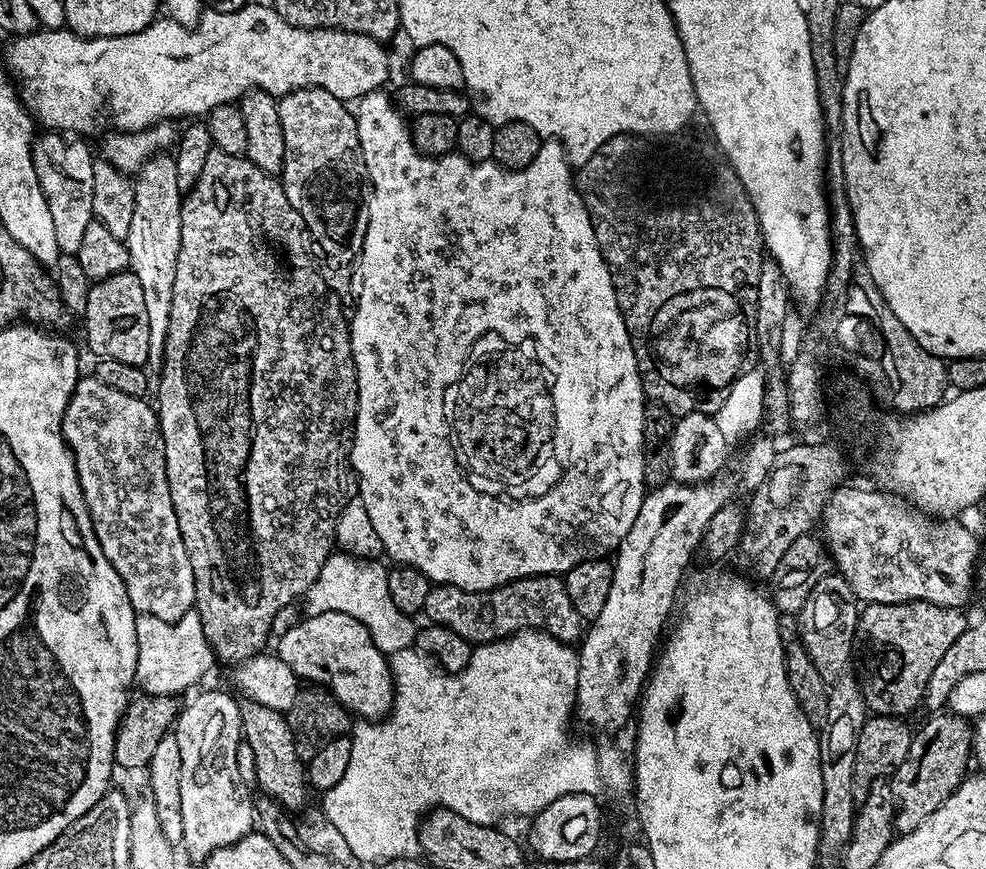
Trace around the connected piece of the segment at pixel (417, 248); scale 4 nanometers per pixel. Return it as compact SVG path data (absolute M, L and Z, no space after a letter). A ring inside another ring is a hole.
M379 90L377 92L368 93L360 97L354 104L354 115L356 117L356 125L358 126L358 142L364 151L364 161L366 162L366 170L368 177L372 183L372 201L370 202L370 222L366 226L366 238L364 245L360 251L358 261L358 291L355 293L356 313L351 313L350 327L352 330L352 353L354 354L354 366L356 367L356 377L358 378L358 410L356 411L356 436L352 440L352 470L355 479L358 481L358 499L366 506L366 514L370 514L370 523L374 525L374 531L377 532L378 538L382 538L382 546L386 553L387 559L396 561L397 565L408 565L416 568L429 580L436 584L453 584L467 592L488 592L491 588L501 588L503 584L509 584L515 580L525 580L528 576L555 576L569 572L574 566L578 566L584 560L594 560L597 558L607 557L609 554L615 553L621 542L626 538L626 534L630 530L630 526L634 526L634 518L638 518L638 510L642 506L646 495L646 485L644 482L644 457L646 455L646 445L644 443L644 410L646 407L646 393L644 384L640 380L640 371L638 370L638 362L634 354L634 346L630 342L630 334L626 330L626 322L620 313L618 306L618 298L614 290L614 282L610 270L606 266L606 262L602 258L602 250L596 241L594 234L594 226L590 214L586 210L586 206L582 202L580 192L576 189L574 179L573 165L569 164L568 156L564 153L564 147L560 141L551 138L545 139L538 150L538 158L534 158L534 162L530 162L530 166L526 166L517 172L511 172L509 168L501 168L495 162L472 163L467 157L461 154L449 154L447 156L427 156L416 148L413 140L413 129L410 127L409 121L406 119L405 113L401 112L395 99L391 95L387 96L387 91ZM454 402L460 404L460 416L470 416L470 420L480 422L482 434L486 436L486 444L494 442L494 446L498 446L498 452L494 452L494 464L500 468L514 468L510 472L514 472L514 478L518 478L518 472L530 474L534 472L536 464L530 460L532 452L544 452L544 446L552 446L552 444L560 444L560 446L576 446L576 476L568 476L564 480L564 484L558 482L558 488L550 494L550 496L542 496L542 494L522 494L516 496L512 494L510 500L508 496L492 496L484 498L478 494L478 490L472 486L470 476L464 472L464 468L458 466L458 458L460 456L456 452L456 444L454 442L454 430L456 426L456 414L454 414Z

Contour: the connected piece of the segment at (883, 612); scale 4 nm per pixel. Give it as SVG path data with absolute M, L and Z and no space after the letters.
M921 600L914 602L906 602L905 604L864 604L862 611L858 616L858 640L864 643L864 652L868 657L864 660L864 676L859 677L860 693L864 695L864 701L868 707L869 713L878 716L894 716L897 718L907 717L907 712L912 712L916 707L921 707L924 699L924 691L930 682L930 674L934 674L934 666L938 666L938 662L942 662L942 658L946 654L946 650L950 650L950 646L954 646L954 642L958 642L960 635L969 628L970 620L964 617L965 613L958 608L943 608L942 606L934 606L927 604Z

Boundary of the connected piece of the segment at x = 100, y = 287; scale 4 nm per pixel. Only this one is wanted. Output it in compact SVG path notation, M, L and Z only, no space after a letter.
M130 270L97 280L91 285L82 323L93 357L144 366L153 355L150 350L150 318L146 316L146 294L142 292L142 282L138 282Z

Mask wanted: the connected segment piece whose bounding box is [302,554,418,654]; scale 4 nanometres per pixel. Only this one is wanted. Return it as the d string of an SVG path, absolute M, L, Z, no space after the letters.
M333 554L328 557L322 566L318 578L308 588L303 597L302 610L304 616L317 616L327 612L338 614L350 614L350 618L358 618L362 626L372 636L378 650L385 654L391 654L398 650L406 650L413 647L418 631L413 617L400 613L390 598L387 578L389 569L380 565L379 559L360 560L356 556L347 554Z

